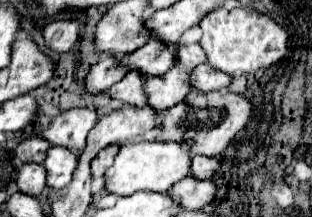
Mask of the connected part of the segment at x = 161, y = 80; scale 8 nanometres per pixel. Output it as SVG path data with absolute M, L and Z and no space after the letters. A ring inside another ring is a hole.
M174 66L166 74L148 76L142 86L144 94L148 96L148 106L162 112L178 102L184 102L186 94L192 90L188 82L184 82L184 74L188 74L188 70L180 70L180 66Z

